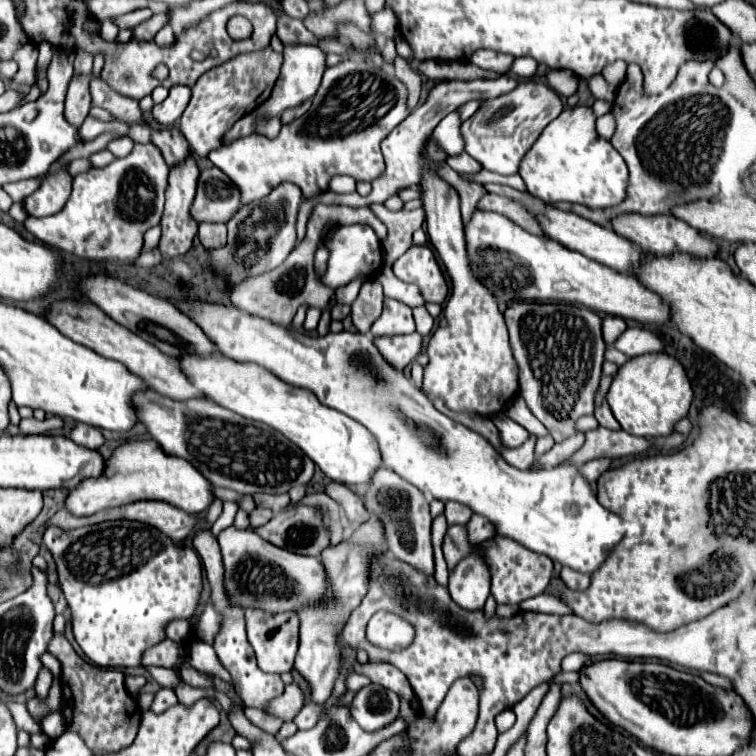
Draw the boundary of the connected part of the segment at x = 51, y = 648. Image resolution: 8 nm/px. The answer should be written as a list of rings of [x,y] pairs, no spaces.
[[[53,633],[47,651],[55,655],[61,663],[61,685],[63,685],[61,713],[65,717],[67,729],[77,731],[95,755],[107,755],[121,751],[123,747],[129,747],[139,731],[141,709],[125,689],[125,675],[121,671],[95,667],[83,661],[61,633]]]

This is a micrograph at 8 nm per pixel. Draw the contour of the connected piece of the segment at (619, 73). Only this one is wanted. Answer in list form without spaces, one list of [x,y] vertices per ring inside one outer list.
[[[617,60],[614,63],[607,65],[603,71],[603,77],[609,82],[618,86],[626,75],[627,65],[622,60]]]

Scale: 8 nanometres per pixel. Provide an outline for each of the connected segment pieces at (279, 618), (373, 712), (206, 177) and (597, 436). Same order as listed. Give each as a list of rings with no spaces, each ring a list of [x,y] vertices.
[[[247,609],[245,611],[245,621],[247,621],[247,637],[251,647],[255,649],[257,663],[263,671],[267,673],[285,673],[293,669],[297,645],[299,645],[299,619],[297,613],[285,611],[279,615],[271,615],[267,611],[255,611]]]
[[[369,683],[355,693],[349,711],[365,731],[377,731],[399,717],[399,697],[385,687]]]
[[[217,167],[203,169],[191,217],[197,223],[227,223],[239,209],[239,189]]]
[[[597,427],[593,431],[587,431],[587,441],[585,445],[571,455],[565,463],[577,463],[583,465],[591,459],[599,457],[609,457],[609,459],[619,459],[619,457],[633,457],[649,451],[651,445],[643,437],[635,437],[627,431],[611,431],[605,427]]]

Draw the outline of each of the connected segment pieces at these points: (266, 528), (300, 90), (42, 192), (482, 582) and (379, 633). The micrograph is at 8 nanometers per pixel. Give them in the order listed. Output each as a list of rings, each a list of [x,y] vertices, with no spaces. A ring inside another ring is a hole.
[[[297,505],[277,513],[269,523],[257,527],[255,533],[269,543],[275,543],[275,547],[311,557],[319,557],[329,545],[327,525],[321,511],[307,505]]]
[[[297,43],[297,45],[285,45],[283,47],[283,65],[281,65],[281,75],[271,91],[271,97],[257,109],[259,113],[263,115],[281,115],[287,107],[295,107],[307,99],[311,99],[319,85],[321,85],[321,77],[323,77],[323,71],[325,71],[325,51],[317,45],[303,45],[303,43]]]
[[[63,163],[63,167],[59,167],[59,171],[55,171],[55,175],[45,175],[41,179],[39,189],[23,201],[27,215],[47,217],[47,215],[59,213],[65,207],[65,203],[71,195],[71,181],[73,181],[67,167],[69,167],[69,163]]]
[[[479,551],[471,553],[449,571],[449,593],[457,605],[469,611],[485,605],[485,599],[491,593],[491,575],[489,565]]]
[[[379,611],[371,617],[367,625],[367,637],[371,643],[385,649],[403,649],[413,641],[413,627],[393,613]]]

